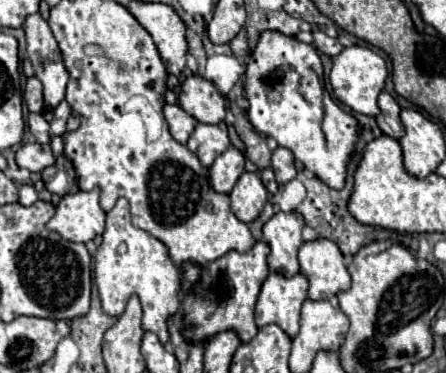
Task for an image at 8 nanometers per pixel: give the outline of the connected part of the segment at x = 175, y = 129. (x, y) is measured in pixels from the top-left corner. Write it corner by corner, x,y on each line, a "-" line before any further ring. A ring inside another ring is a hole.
166,103
162,111
164,111
164,117
168,121
172,137
180,143
186,143
190,137
190,131
194,131
194,127
196,127
196,119
192,115
188,115
180,105

